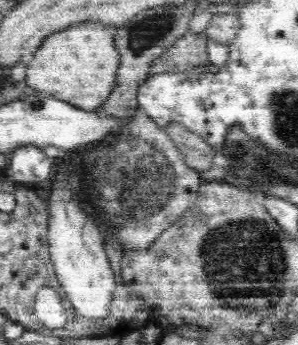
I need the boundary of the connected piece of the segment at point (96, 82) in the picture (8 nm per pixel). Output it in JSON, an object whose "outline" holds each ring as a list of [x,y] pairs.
{"outline":[[[91,20],[91,22],[75,23],[65,30],[50,34],[34,52],[33,59],[27,64],[24,83],[29,88],[34,88],[36,92],[44,92],[53,98],[62,99],[63,102],[82,107],[83,110],[97,110],[110,97],[111,91],[116,86],[118,68],[121,62],[121,54],[114,46],[114,36],[107,33],[104,25]]]}

